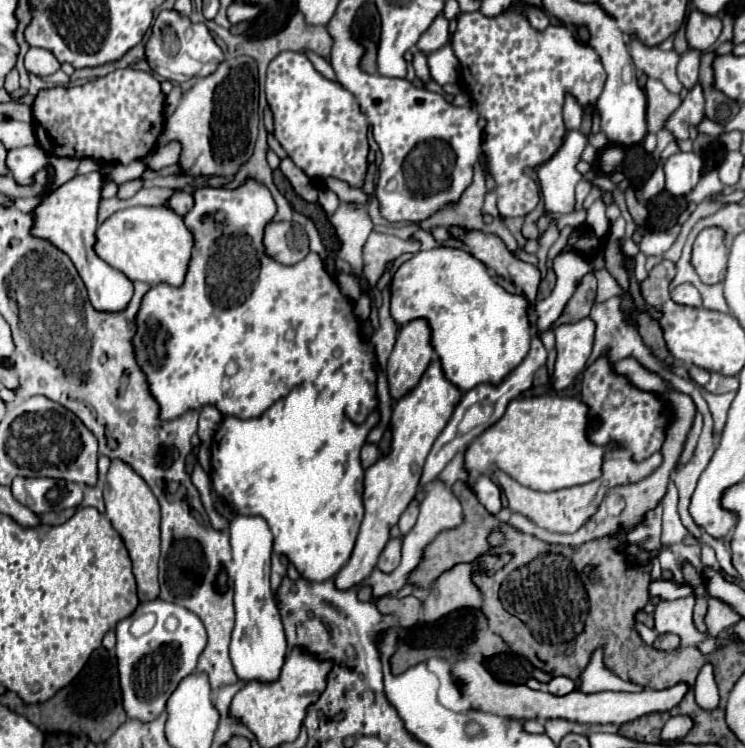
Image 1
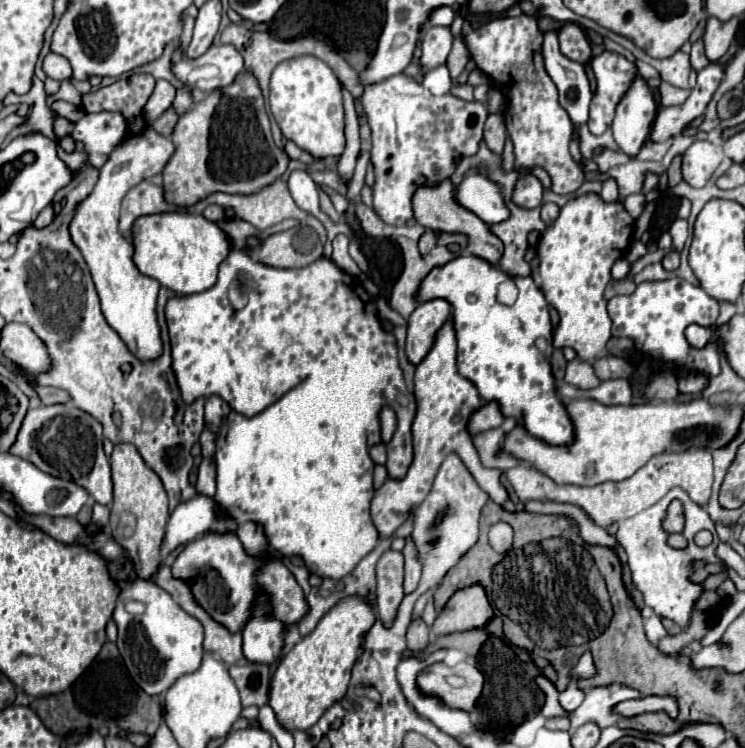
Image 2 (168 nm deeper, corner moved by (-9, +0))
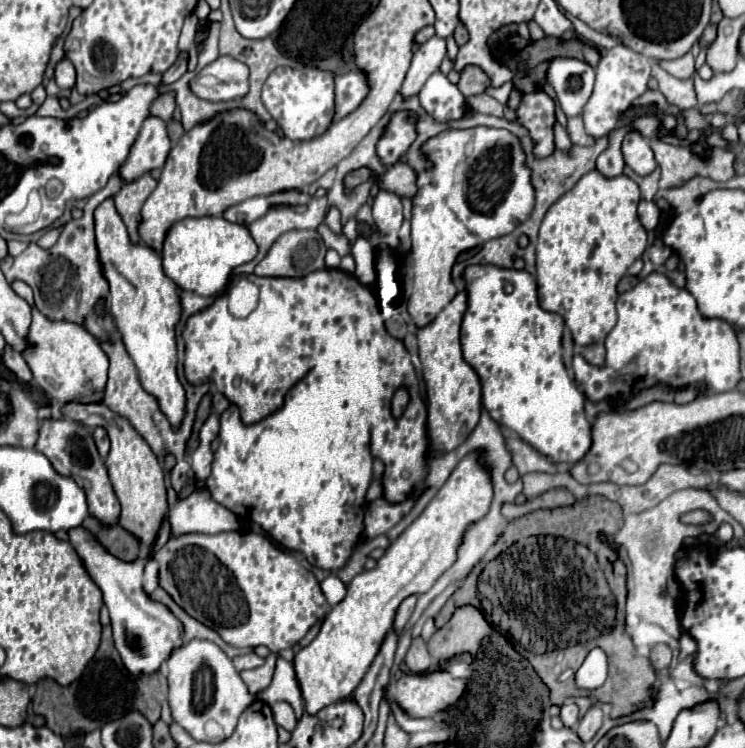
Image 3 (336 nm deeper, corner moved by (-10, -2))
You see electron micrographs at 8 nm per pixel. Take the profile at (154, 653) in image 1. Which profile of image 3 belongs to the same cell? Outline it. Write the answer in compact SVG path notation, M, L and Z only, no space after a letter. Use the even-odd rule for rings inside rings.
M165 522L161 527L151 552L145 557L143 555L137 557L135 561L121 561L119 557L111 555L85 527L73 527L67 533L69 533L69 543L75 547L77 555L83 559L91 579L103 591L103 601L111 615L115 647L123 659L123 665L135 677L157 673L161 663L167 661L167 655L171 655L175 647L183 645L183 623L179 623L179 619L175 619L175 615L171 615L171 611L167 611L163 603L155 603L143 591L143 581L141 581L145 563L152 559L169 539L169 524Z

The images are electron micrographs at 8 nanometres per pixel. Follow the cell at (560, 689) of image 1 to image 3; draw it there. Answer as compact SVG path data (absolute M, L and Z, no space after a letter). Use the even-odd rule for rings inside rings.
M565 703L561 707L561 721L565 727L573 727L579 721L579 707L575 703Z

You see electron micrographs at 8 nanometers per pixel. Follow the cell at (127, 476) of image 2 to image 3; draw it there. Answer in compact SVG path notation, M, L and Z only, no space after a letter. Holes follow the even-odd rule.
M71 401L61 407L63 417L75 419L87 425L97 425L109 431L111 439L111 451L107 455L107 471L109 479L113 483L115 495L121 503L121 515L119 525L127 529L131 535L139 539L141 545L151 547L159 535L161 523L167 513L167 489L165 489L165 473L161 463L157 461L155 453L149 449L149 445L143 441L143 437L119 415L109 411L103 403L79 403Z

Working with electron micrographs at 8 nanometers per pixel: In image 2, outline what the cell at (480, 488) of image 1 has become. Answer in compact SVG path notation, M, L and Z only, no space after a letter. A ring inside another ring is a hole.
M446 321L438 329L432 349L418 363L416 377L414 377L414 395L416 395L418 411L416 411L416 419L412 423L412 435L414 435L412 467L408 469L408 473L402 481L386 479L386 483L374 493L372 505L370 505L370 515L372 515L372 521L374 521L380 537L392 535L392 531L396 531L408 519L412 509L416 509L426 499L426 493L430 491L430 485L434 483L440 463L444 461L444 457L448 453L454 453L454 451L458 451L462 461L466 461L466 467L470 469L470 473L474 473L474 479L478 481L478 485L482 485L482 489L486 489L486 493L490 493L490 499L494 503L502 505L508 499L508 493L500 483L502 471L486 469L480 463L476 447L472 445L472 437L466 429L470 415L482 407L482 401L480 401L480 395L478 395L478 389L474 387L474 383L464 379L458 373L456 335L454 335L452 321ZM456 413L460 413L460 421L454 421Z

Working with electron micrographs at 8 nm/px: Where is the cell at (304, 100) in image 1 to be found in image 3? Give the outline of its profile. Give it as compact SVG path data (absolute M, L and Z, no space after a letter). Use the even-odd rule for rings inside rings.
M277 67L263 85L263 103L271 117L277 121L285 137L293 141L307 141L323 135L335 117L335 93L333 93L333 73L305 67Z

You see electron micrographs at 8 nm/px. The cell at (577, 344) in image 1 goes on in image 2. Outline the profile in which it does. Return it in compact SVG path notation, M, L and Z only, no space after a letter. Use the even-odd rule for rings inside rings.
M584 193L570 199L562 207L560 217L542 231L536 245L542 291L548 305L560 315L560 325L554 331L554 347L572 347L582 361L592 361L598 353L606 351L612 321L606 311L604 289L612 279L612 265L630 249L632 229L634 217L626 211L622 199L606 203L598 193Z

